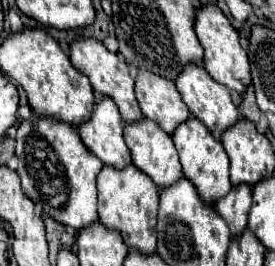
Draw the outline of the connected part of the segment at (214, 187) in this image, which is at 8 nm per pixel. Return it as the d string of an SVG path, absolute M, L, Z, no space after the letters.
M188 117L184 123L180 123L172 135L174 145L180 153L180 163L184 169L184 175L196 185L200 197L208 203L216 203L220 195L226 195L232 187L230 183L230 159L222 147L222 143L202 125L196 117Z

